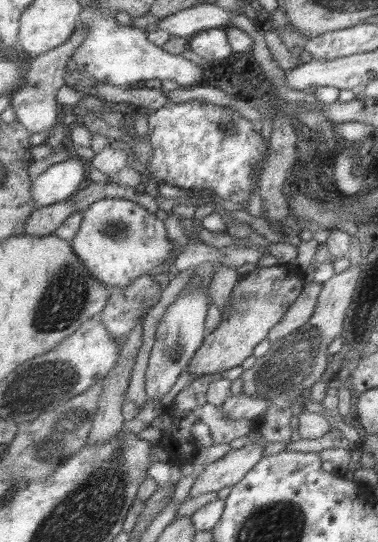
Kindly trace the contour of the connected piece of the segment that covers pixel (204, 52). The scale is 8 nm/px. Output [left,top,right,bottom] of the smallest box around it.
[188,28,232,61]

